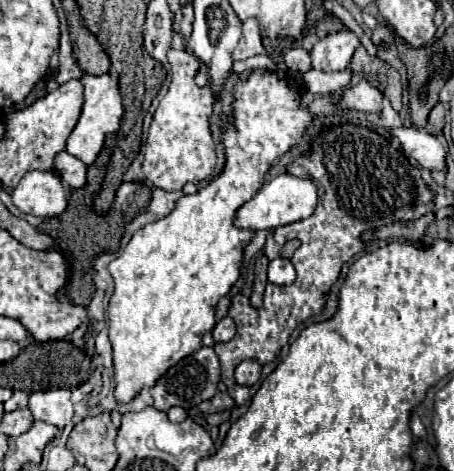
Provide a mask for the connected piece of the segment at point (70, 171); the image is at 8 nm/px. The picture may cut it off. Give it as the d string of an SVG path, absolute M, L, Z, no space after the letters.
M59 152L55 156L55 172L71 188L83 188L87 182L87 166L67 152Z

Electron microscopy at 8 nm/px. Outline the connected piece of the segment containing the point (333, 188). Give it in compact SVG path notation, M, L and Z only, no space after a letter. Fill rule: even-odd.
M351 124L321 132L311 154L307 158L297 158L287 172L303 178L307 178L309 172L319 188L319 206L307 220L275 228L273 232L275 240L301 240L299 250L295 250L291 258L297 270L297 280L291 286L269 284L259 309L251 308L249 298L241 293L231 300L229 316L233 320L237 318L237 334L227 344L215 344L215 352L221 360L221 380L229 388L227 392L237 406L243 406L251 396L247 386L236 383L233 386L233 370L247 358L255 358L259 364L275 360L291 332L303 320L321 312L325 292L339 278L341 266L363 250L359 238L361 232L397 220L417 220L433 206L433 192L425 186L419 168L409 166L407 158L383 136Z

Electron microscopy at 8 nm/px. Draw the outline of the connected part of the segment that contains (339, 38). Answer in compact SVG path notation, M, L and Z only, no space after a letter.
M351 30L335 32L321 38L311 50L311 62L315 70L331 72L331 70L345 70L351 62L353 52L359 46L359 38Z

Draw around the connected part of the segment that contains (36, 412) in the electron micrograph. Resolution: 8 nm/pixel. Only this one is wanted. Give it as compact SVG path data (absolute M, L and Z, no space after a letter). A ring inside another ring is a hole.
M49 389L47 392L33 392L29 395L29 410L35 420L63 428L73 418L71 392L68 389Z

